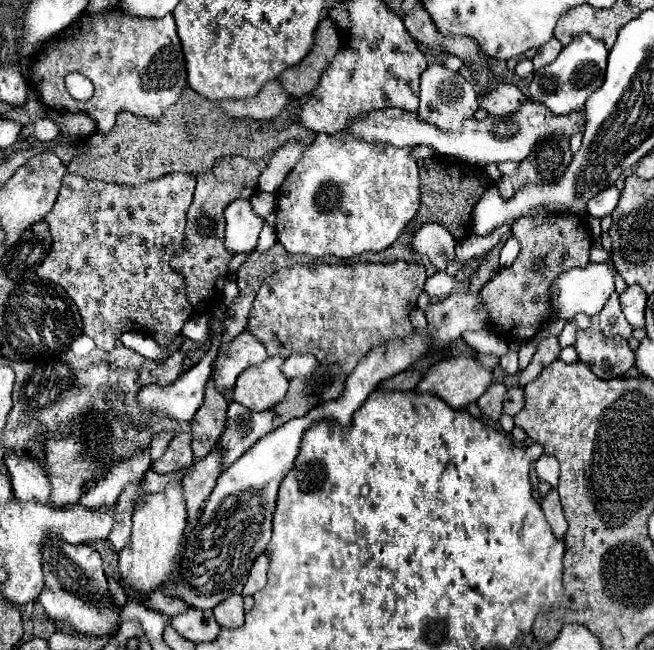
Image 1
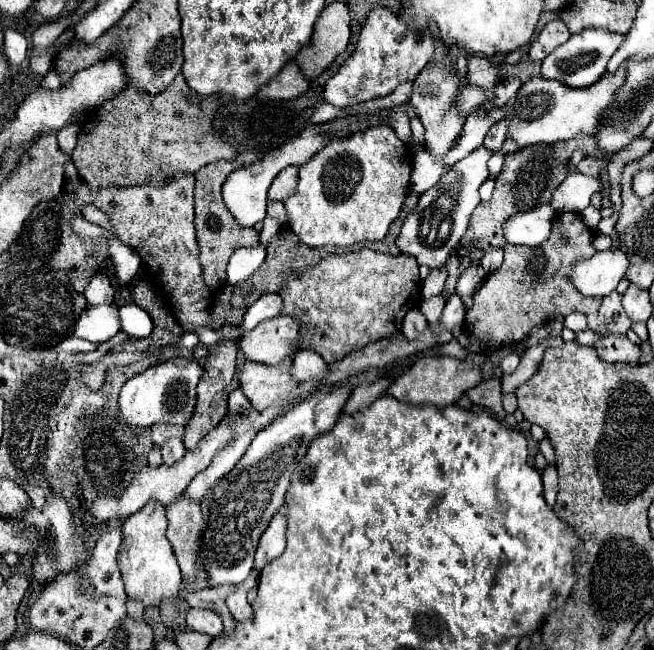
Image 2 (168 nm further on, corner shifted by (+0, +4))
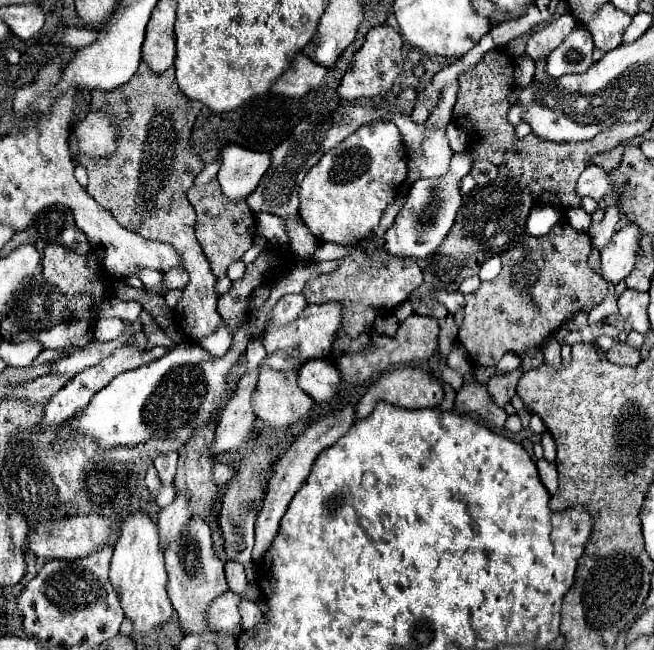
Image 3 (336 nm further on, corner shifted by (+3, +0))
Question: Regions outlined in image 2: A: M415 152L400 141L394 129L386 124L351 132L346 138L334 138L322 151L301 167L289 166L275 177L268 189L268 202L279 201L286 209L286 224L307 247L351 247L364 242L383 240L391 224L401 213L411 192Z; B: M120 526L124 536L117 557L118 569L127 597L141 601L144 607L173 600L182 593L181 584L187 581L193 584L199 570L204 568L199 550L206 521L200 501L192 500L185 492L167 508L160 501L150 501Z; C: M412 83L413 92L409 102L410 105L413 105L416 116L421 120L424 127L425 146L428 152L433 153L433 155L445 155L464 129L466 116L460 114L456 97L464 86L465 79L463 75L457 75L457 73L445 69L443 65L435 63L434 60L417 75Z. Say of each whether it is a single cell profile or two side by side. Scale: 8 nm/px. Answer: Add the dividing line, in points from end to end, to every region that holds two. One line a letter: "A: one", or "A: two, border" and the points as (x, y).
A: two, border (298, 167), (297, 182), (294, 189), (282, 202)
B: two, border (166, 508), (167, 528), (165, 535), (180, 568), (183, 582)
C: one

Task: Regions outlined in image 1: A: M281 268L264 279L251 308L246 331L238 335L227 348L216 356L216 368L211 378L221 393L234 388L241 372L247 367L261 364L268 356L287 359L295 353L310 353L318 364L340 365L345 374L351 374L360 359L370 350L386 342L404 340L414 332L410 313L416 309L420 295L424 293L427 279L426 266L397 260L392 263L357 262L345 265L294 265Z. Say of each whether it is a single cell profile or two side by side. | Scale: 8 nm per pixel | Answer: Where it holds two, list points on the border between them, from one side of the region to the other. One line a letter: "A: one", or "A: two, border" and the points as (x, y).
A: two, border (246, 330), (252, 332), (262, 342), (268, 355)

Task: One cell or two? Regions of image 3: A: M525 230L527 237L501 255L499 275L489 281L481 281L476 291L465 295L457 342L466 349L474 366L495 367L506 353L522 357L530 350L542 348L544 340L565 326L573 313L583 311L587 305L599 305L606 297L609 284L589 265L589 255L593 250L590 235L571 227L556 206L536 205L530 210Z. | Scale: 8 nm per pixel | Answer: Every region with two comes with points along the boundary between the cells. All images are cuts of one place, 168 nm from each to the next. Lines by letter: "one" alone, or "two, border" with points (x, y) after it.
A: two, border (562, 215), (542, 236), (527, 236)

